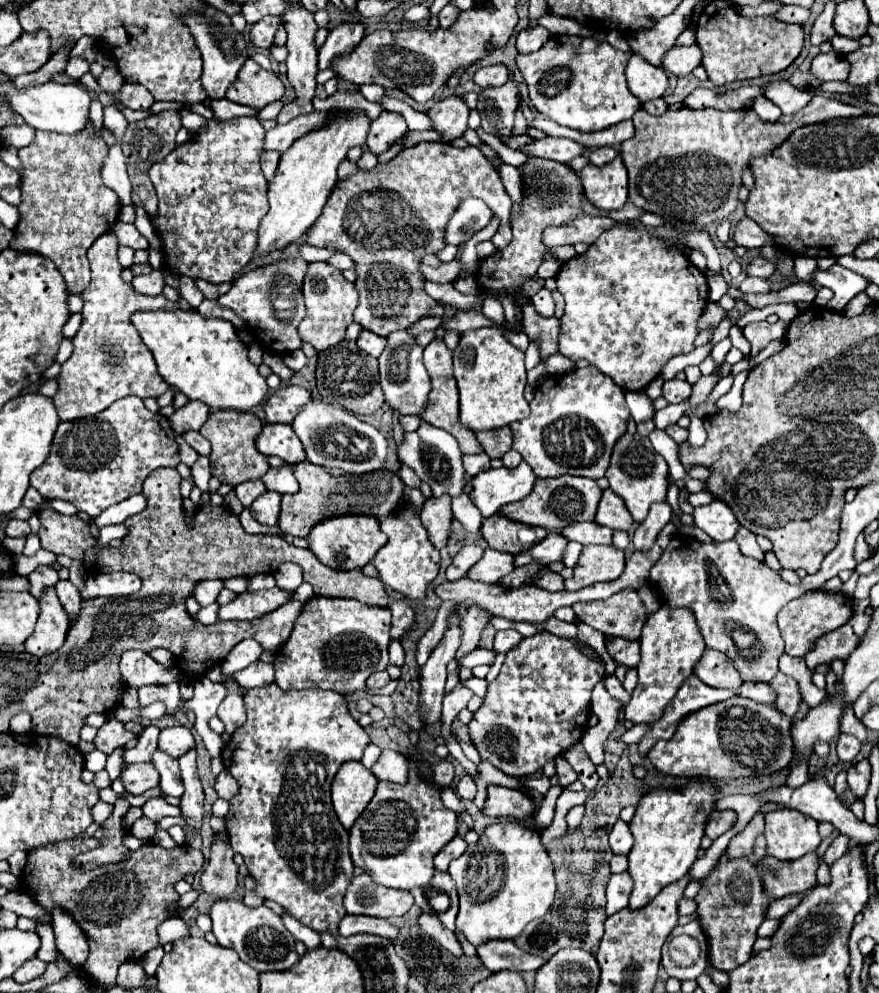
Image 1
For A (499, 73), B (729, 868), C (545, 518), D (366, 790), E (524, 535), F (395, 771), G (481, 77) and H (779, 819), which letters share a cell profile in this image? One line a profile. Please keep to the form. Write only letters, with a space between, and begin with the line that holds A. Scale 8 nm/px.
A G
B
C
D
E
F
H

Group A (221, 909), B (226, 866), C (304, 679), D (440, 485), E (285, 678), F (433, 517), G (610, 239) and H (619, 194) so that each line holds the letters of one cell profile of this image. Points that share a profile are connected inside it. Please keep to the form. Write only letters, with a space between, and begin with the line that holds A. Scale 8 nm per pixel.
A
B
C E
D
F
G
H

